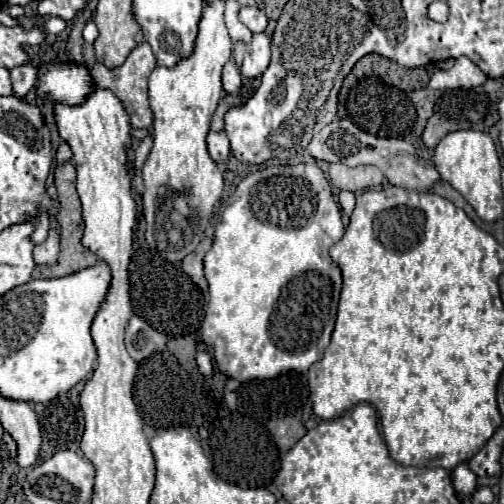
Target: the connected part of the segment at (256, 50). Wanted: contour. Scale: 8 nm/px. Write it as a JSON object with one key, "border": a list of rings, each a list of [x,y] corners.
{"border":[[[253,33],[253,39],[247,45],[241,73],[249,79],[263,75],[263,71],[269,67],[269,57],[271,57],[271,37],[267,33]]]}

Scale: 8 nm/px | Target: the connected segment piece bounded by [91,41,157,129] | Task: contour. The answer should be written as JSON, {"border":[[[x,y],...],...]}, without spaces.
{"border":[[[143,41],[141,45],[137,45],[125,59],[123,65],[119,67],[105,67],[101,63],[95,63],[93,69],[91,69],[91,75],[97,83],[97,87],[101,89],[109,89],[115,93],[115,97],[125,105],[125,111],[131,119],[131,127],[145,127],[149,129],[151,123],[153,123],[153,111],[149,107],[149,93],[147,93],[147,81],[149,81],[149,75],[151,71],[157,67],[155,63],[155,55],[151,53],[151,47],[147,41]]]}

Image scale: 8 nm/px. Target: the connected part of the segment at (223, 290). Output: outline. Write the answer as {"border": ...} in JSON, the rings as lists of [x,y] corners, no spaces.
{"border":[[[299,163],[299,165],[273,165],[259,169],[255,173],[249,173],[235,189],[235,193],[221,205],[219,219],[215,223],[215,237],[213,247],[205,255],[205,279],[209,283],[209,301],[205,309],[205,319],[201,323],[201,339],[205,345],[213,347],[213,355],[217,361],[217,367],[237,381],[251,381],[251,379],[273,379],[285,371],[307,371],[317,359],[321,359],[325,347],[329,345],[329,337],[335,325],[337,317],[337,303],[341,293],[341,269],[337,263],[329,257],[329,249],[341,235],[345,233],[343,221],[341,221],[341,209],[333,201],[333,191],[329,181],[325,179],[323,171],[311,163]]]}

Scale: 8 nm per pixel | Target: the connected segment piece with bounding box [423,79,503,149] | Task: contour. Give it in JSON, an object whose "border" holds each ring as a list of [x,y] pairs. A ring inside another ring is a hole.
{"border":[[[487,79],[483,85],[471,89],[471,91],[443,91],[443,95],[437,99],[435,103],[435,111],[433,117],[429,117],[427,127],[423,131],[423,141],[427,147],[435,147],[439,143],[441,137],[445,137],[451,131],[459,131],[459,129],[477,129],[477,131],[487,131],[491,125],[495,125],[499,121],[499,113],[495,111],[497,101],[499,101],[499,93],[503,87],[503,79]]]}

